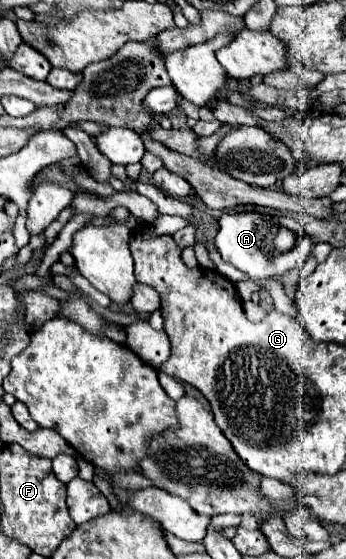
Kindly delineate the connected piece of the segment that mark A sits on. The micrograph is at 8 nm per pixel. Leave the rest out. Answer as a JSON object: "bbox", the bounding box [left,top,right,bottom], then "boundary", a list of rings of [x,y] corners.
{"bbox":[216,213,310,279],"boundary":[[[224,213],[220,219],[220,231],[216,235],[216,247],[222,255],[222,259],[230,265],[234,265],[238,271],[246,273],[250,279],[268,279],[272,275],[284,275],[286,271],[294,269],[304,261],[304,257],[310,253],[310,237],[302,231],[294,231],[294,243],[288,251],[276,249],[276,237],[280,225],[280,217],[276,215],[264,215],[264,213]]]}

